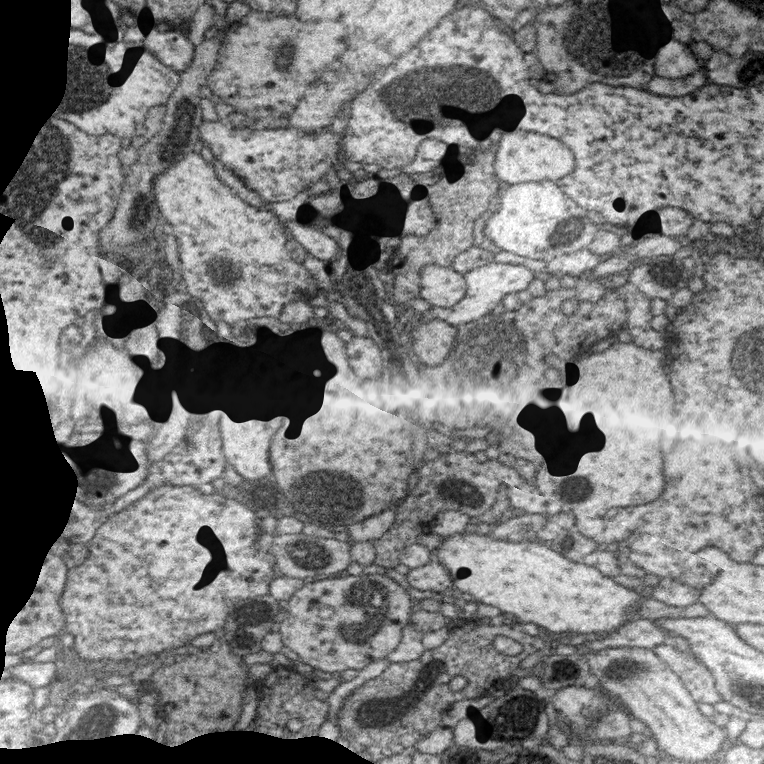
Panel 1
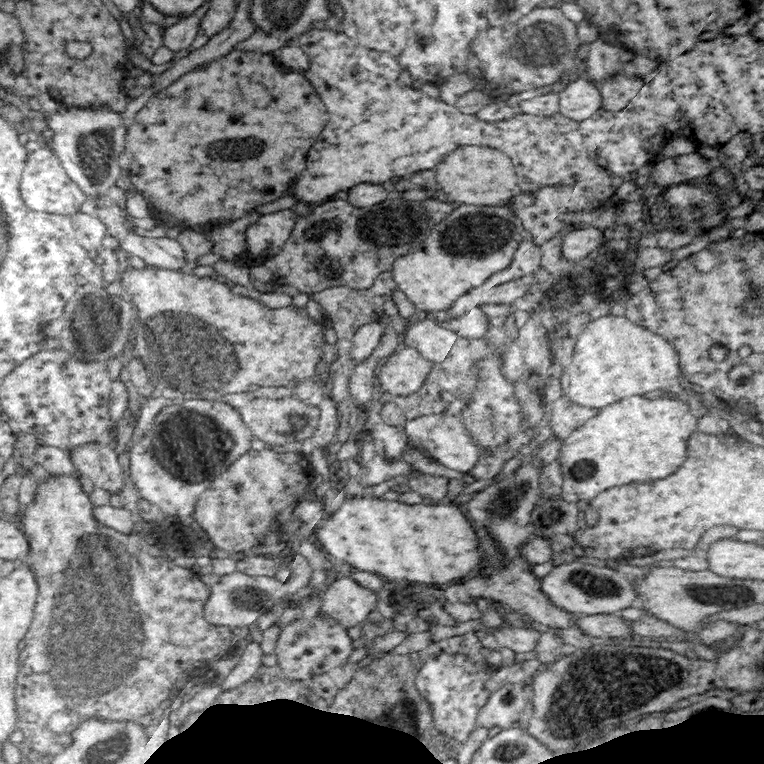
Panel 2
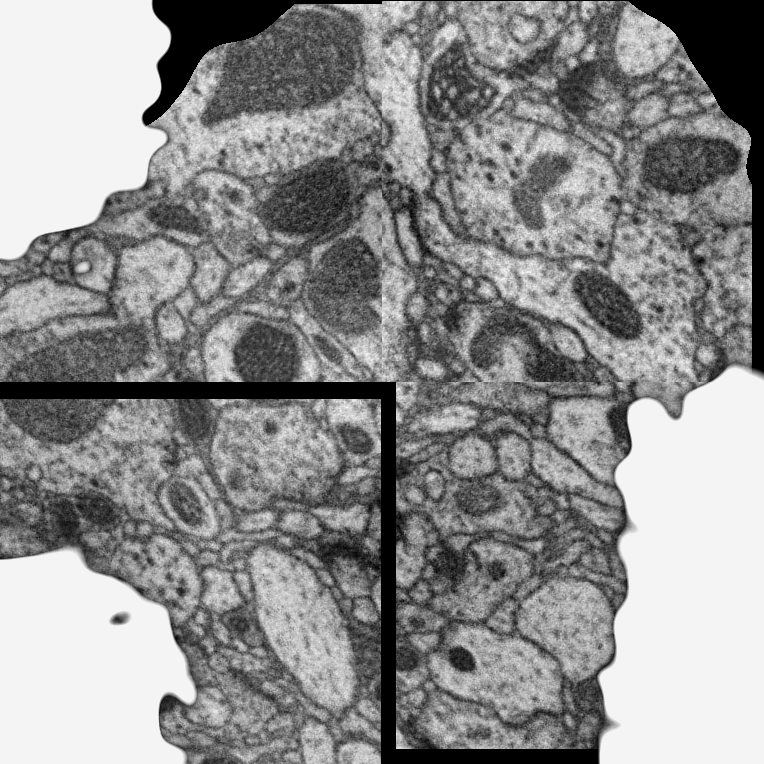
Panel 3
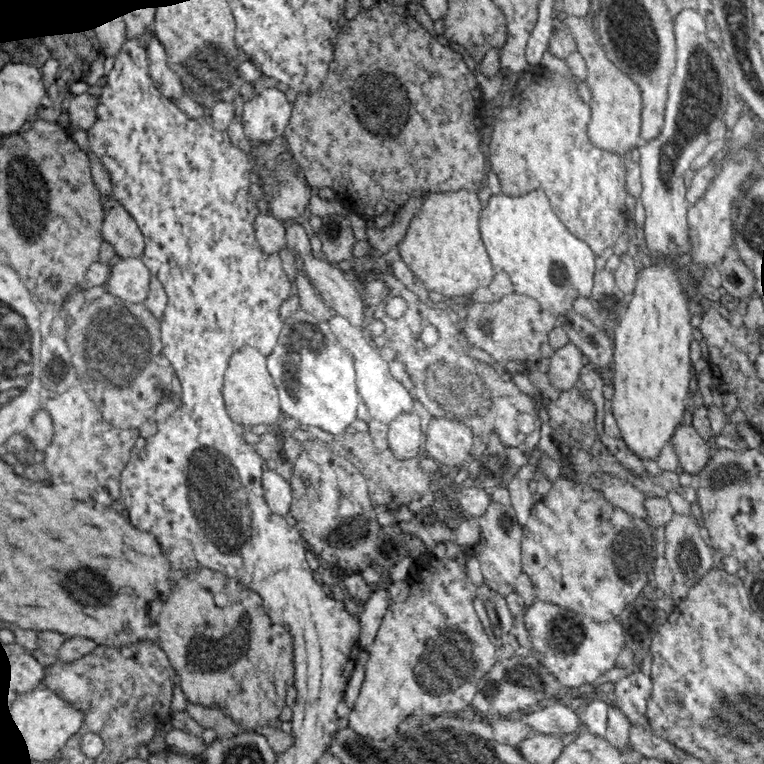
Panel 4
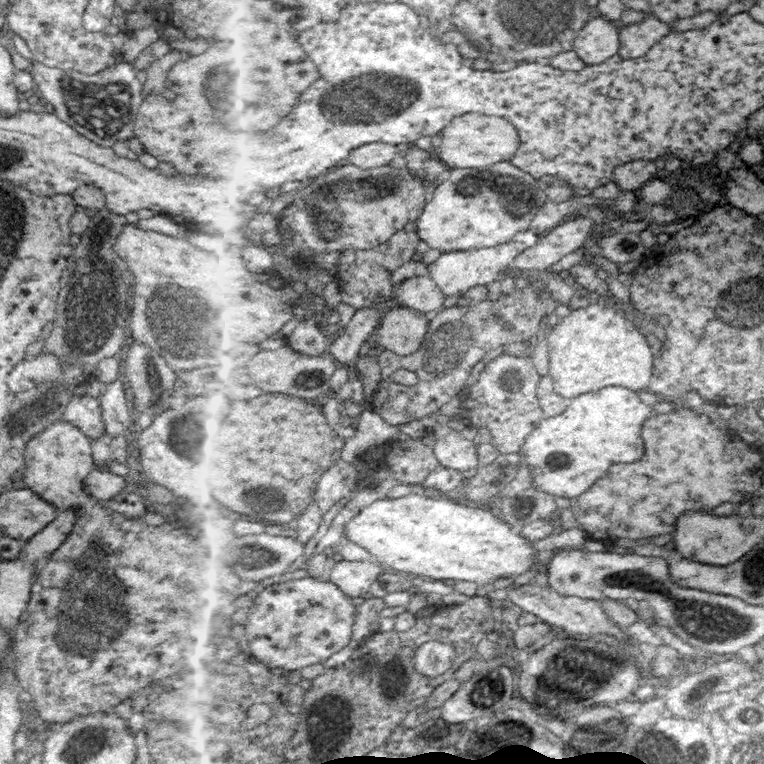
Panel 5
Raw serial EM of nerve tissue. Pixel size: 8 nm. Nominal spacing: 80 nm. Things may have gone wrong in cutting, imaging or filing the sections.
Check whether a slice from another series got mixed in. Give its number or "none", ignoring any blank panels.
none

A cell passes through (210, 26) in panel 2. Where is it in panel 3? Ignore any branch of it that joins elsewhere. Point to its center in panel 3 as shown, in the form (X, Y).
(649, 111)

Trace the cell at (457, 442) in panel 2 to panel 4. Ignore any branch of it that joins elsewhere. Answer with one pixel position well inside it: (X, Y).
(565, 363)

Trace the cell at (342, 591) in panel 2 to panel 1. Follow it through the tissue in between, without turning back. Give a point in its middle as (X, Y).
(434, 578)

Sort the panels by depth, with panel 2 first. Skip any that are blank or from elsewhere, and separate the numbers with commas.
2, 3, 5, 4, 1

